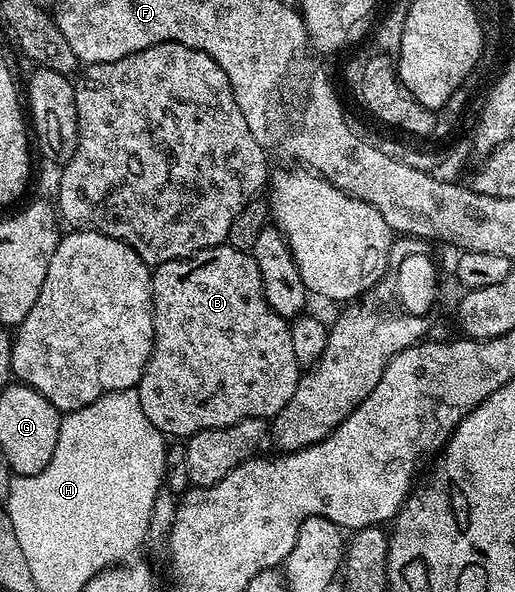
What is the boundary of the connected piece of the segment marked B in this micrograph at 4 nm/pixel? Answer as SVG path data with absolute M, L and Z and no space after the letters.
M229 243L218 244L212 248L203 248L180 260L170 260L164 264L154 265L151 273L151 314L155 317L155 341L149 362L141 374L137 385L141 410L145 410L145 418L157 426L164 437L186 438L201 430L224 428L233 422L241 422L245 418L273 418L293 398L293 390L297 390L301 369L297 358L293 355L293 338L291 325L284 317L277 315L265 302L261 286L261 270L250 252L237 250Z

